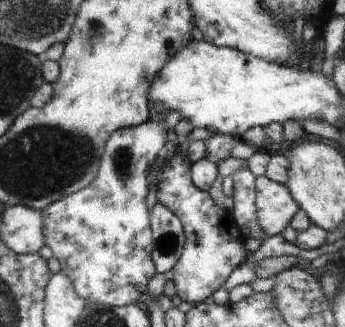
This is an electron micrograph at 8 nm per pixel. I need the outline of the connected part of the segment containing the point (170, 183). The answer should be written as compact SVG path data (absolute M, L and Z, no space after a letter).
M178 149L177 153L164 160L163 167L156 174L155 188L157 200L179 217L185 230L183 252L172 268L177 296L183 302L198 305L215 290L219 290L231 272L247 258L241 232L235 226L232 210L219 208L208 191L197 188L192 180L192 163L187 158L185 149Z

